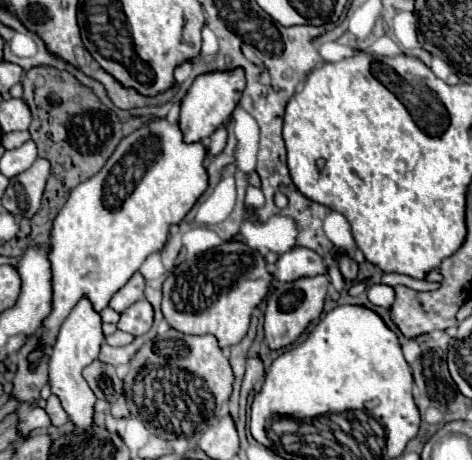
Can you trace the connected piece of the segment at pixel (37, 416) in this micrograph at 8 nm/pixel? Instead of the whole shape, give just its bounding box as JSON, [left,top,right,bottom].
[19,406,49,434]

